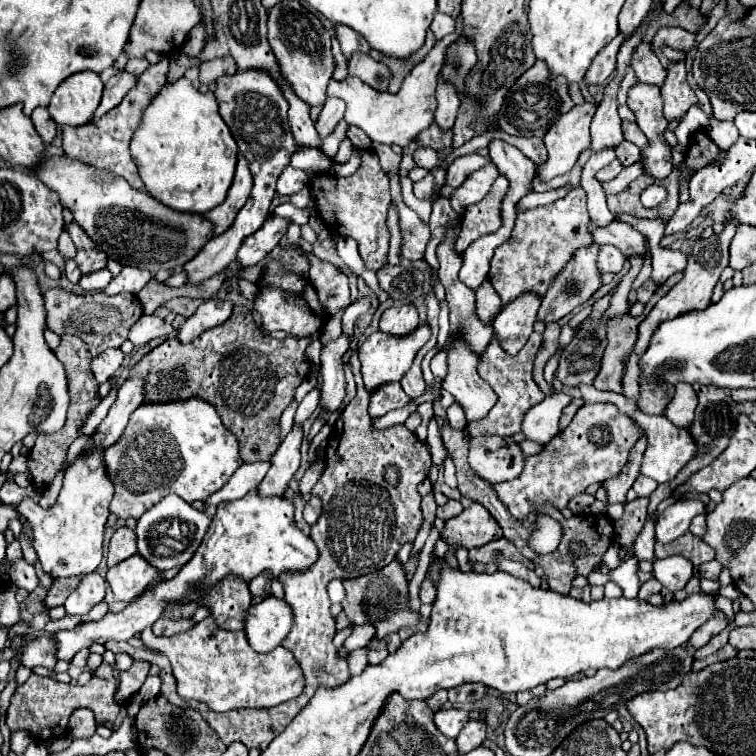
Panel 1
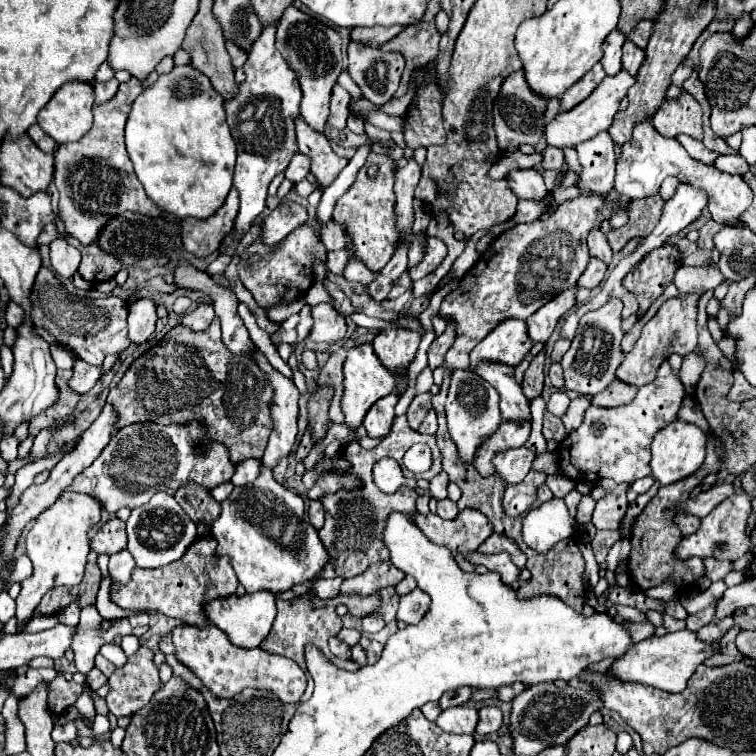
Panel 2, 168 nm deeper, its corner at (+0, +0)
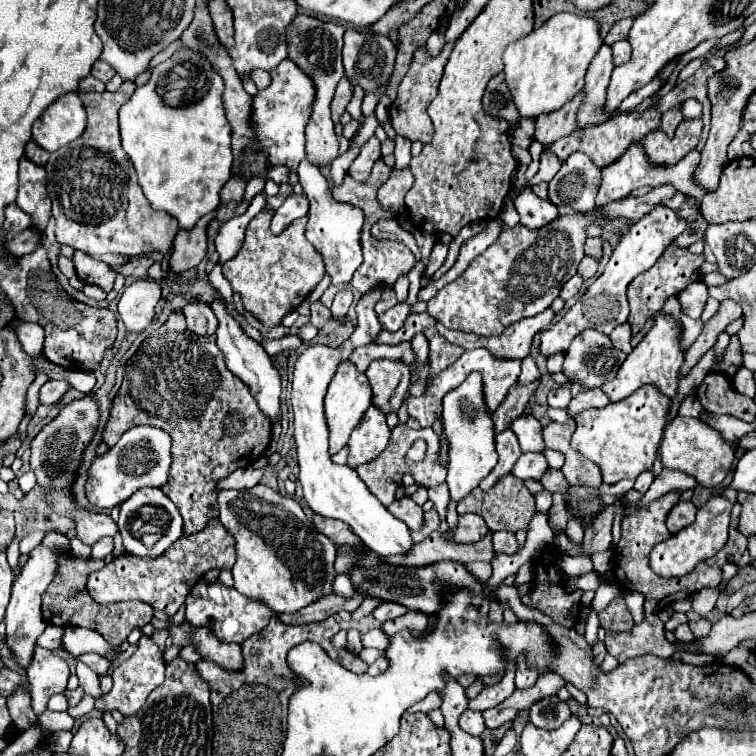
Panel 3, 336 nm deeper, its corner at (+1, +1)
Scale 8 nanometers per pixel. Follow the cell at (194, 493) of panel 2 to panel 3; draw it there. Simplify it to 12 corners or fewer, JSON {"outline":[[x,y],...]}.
{"outline":[[182,311],[128,359],[104,443],[170,431],[162,491],[186,535],[272,435]]}

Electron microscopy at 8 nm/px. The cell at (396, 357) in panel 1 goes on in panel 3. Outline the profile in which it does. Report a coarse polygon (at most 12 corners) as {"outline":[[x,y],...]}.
{"outline":[[340,367],[324,407],[330,455],[348,443],[372,403],[368,377]]}

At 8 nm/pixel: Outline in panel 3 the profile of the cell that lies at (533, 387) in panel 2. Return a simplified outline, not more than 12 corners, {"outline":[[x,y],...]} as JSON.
{"outline":[[540,381],[510,387],[494,411],[496,433],[526,409]]}

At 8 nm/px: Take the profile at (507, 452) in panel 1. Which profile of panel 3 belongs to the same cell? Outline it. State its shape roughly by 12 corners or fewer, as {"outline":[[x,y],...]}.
{"outline":[[522,453],[512,469],[518,479],[540,479],[542,453]]}

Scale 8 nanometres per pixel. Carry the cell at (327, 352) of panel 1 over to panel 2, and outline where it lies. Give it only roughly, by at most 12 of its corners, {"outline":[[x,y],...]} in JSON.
{"outline":[[331,304],[311,306],[309,340],[335,344],[347,318]]}

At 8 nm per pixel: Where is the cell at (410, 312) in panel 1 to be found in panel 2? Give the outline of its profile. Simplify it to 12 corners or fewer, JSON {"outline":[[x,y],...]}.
{"outline":[[403,328],[377,334],[381,364],[401,376],[413,362],[421,336]]}

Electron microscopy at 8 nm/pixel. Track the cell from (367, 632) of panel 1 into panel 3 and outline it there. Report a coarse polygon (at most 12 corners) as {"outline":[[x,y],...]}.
{"outline":[[382,601],[372,611],[378,623],[396,619],[406,607]]}

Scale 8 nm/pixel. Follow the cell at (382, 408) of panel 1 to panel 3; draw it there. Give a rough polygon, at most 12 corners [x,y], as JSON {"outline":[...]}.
{"outline":[[372,405],[348,441],[348,465],[380,455],[390,439],[386,413]]}

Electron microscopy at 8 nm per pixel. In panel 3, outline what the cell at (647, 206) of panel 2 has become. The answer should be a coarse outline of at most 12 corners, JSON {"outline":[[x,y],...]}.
{"outline":[[600,237],[586,239],[586,253],[602,257],[604,239]]}

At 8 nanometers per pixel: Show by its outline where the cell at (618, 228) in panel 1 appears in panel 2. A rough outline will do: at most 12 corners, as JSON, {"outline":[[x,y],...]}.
{"outline":[[665,244],[625,276],[639,302],[639,318],[663,294],[683,260]]}

